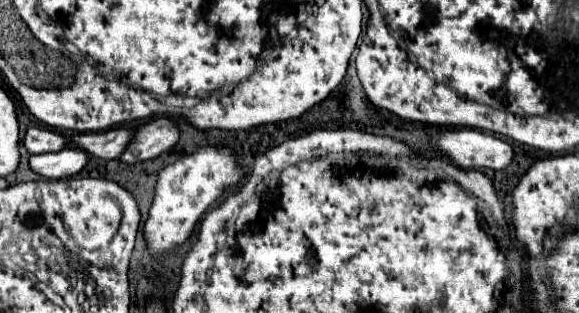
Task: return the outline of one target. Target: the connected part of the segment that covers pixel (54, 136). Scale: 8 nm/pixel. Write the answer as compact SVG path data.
M27 129L23 137L23 145L29 153L51 153L51 151L61 151L65 147L65 137L57 131L51 129Z

